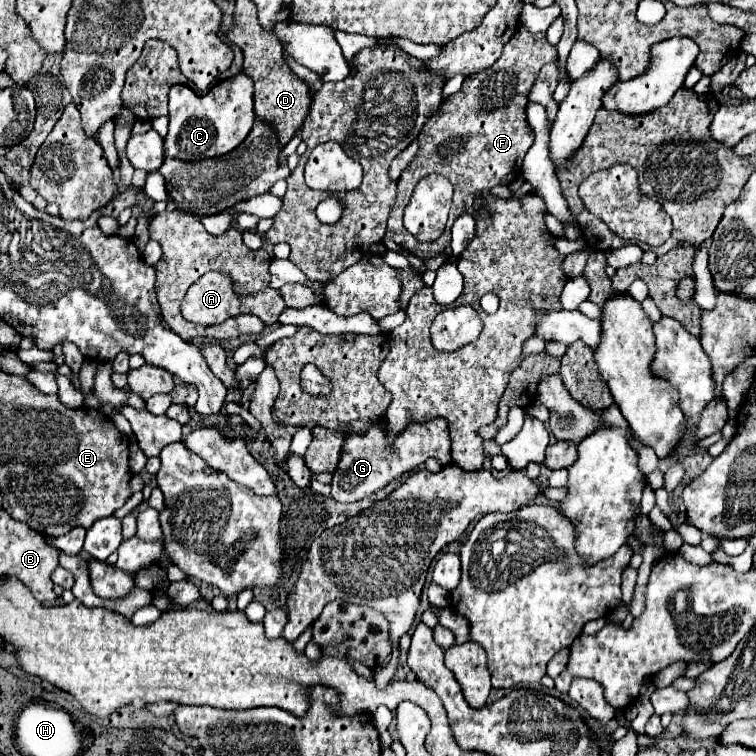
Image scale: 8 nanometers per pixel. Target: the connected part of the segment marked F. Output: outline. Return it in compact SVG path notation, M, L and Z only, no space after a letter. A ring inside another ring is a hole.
M519 26L513 38L509 40L509 44L505 44L503 56L497 60L497 64L493 64L491 68L479 74L465 78L461 90L449 96L421 128L417 136L419 150L413 162L409 164L409 168L397 180L397 202L391 210L387 234L383 238L383 244L393 252L403 254L419 274L425 274L429 270L429 260L441 256L445 248L451 244L451 226L453 220L465 210L465 198L475 196L485 188L489 190L497 184L509 186L515 178L521 176L523 156L533 144L533 134L531 128L527 126L527 116L525 116L527 94L541 66L555 58L557 58L557 48L551 46L543 34L531 34L529 30ZM433 172L447 176L455 188L455 194L445 232L441 234L439 240L427 244L427 242L419 242L415 236L411 236L405 230L403 210L409 204L415 184L423 176Z

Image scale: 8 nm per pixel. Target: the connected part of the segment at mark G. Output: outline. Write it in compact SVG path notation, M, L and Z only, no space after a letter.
M435 418L425 424L411 424L393 442L393 446L389 446L387 426L383 422L377 422L367 434L345 434L341 462L331 482L331 496L335 502L359 502L363 498L369 498L373 492L387 486L395 478L401 478L409 470L421 466L427 458L435 458L441 466L445 466L451 462L449 446L449 430L443 418Z

